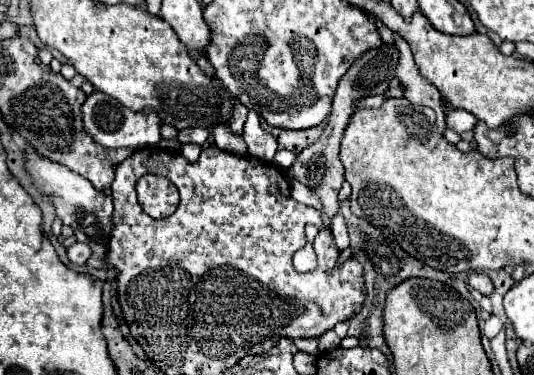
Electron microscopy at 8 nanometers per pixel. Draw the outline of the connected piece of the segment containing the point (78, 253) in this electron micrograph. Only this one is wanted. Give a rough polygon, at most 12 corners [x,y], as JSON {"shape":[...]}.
{"shape":[[76,243],[68,249],[74,265],[84,265],[90,257],[90,247]]}

